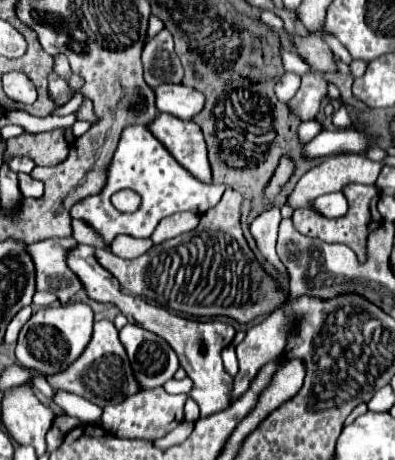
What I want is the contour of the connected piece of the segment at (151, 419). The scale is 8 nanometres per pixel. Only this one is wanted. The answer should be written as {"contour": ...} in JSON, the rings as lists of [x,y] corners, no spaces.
{"contour":[[[164,388],[138,392],[134,396],[128,396],[120,404],[112,404],[104,408],[102,414],[102,428],[118,438],[144,438],[154,440],[162,434],[168,434],[174,426],[178,426],[184,420],[184,402],[186,394],[168,394]]]}

